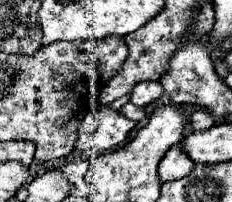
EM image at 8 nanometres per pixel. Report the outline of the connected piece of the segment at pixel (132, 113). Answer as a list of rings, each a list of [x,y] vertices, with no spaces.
[[[128,102],[126,106],[122,106],[122,108],[120,108],[120,112],[122,112],[126,118],[134,120],[134,122],[138,122],[138,120],[142,120],[142,118],[146,116],[146,110],[144,110],[144,108],[138,108],[138,106],[134,106],[132,102]]]

